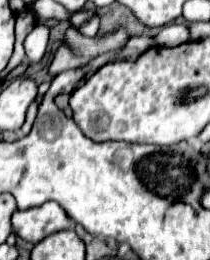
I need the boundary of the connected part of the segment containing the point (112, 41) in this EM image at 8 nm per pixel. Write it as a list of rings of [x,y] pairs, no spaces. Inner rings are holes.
[[[71,26],[65,32],[65,40],[59,46],[51,66],[49,66],[49,76],[57,76],[65,70],[77,70],[87,66],[93,58],[107,54],[107,52],[117,52],[127,44],[131,34],[125,28],[119,28],[115,32],[109,32],[105,36],[97,38],[87,38],[79,32],[79,28]]]

